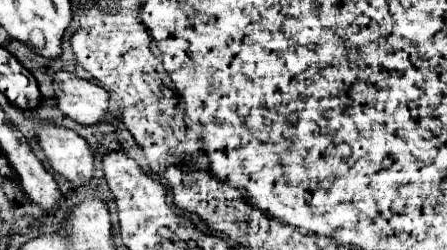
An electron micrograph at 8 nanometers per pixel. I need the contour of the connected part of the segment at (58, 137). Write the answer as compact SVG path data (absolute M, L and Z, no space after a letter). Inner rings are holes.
M44 124L38 142L50 166L74 186L88 186L94 178L94 152L88 142L68 128Z

